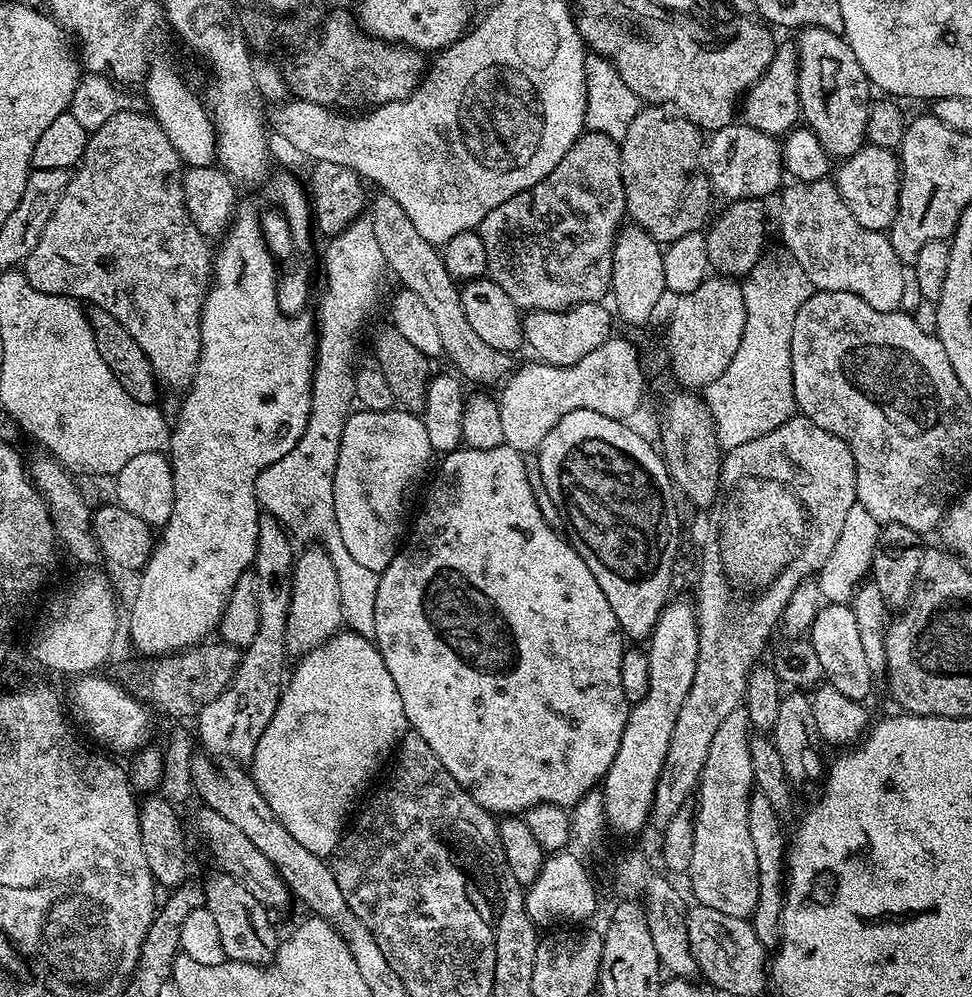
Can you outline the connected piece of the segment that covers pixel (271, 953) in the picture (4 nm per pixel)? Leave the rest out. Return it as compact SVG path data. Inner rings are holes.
M213 871L209 880L203 881L204 885L204 907L210 910L214 922L218 926L218 934L222 938L222 950L225 957L247 964L259 964L267 966L276 957L278 947L278 935L276 928L272 925L269 909L242 886L228 872Z

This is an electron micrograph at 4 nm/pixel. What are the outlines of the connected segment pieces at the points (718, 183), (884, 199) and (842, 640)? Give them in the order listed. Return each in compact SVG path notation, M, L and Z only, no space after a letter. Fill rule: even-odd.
M733 122L711 133L706 140L706 171L717 197L725 196L725 201L764 200L781 187L780 179L785 179L784 154L779 139L760 130L754 130L743 122Z
M865 143L852 156L845 156L839 161L840 169L834 172L834 183L842 194L842 202L858 218L866 230L884 232L891 229L898 210L900 193L900 158L893 149L879 148Z
M847 603L821 605L809 628L809 638L810 650L818 656L818 662L824 670L825 681L841 691L846 698L865 701L874 683L874 677L867 665L866 654L863 653L862 638L859 637L857 618L851 605Z

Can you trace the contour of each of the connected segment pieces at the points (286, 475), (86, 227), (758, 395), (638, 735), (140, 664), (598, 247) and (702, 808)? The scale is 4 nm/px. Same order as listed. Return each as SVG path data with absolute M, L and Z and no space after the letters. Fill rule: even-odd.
M359 218L346 226L337 236L327 241L328 249L324 252L324 293L320 296L320 305L314 311L316 329L316 365L312 371L312 397L310 398L308 421L298 446L290 450L278 462L266 466L256 479L256 500L265 513L272 515L290 530L293 537L301 536L304 542L315 542L327 552L330 562L334 562L334 574L338 574L338 594L342 598L344 624L358 635L374 637L374 602L378 598L380 577L366 566L358 566L350 558L350 550L338 534L338 522L334 514L334 470L338 462L338 450L344 424L354 408L356 398L356 378L352 354L360 322L367 314L376 298L376 276L385 275L386 265L382 258L382 249L378 247L378 238L374 238L374 226L371 219Z
M119 110L89 135L84 156L76 165L74 175L66 186L58 206L54 206L54 214L50 214L50 222L46 222L46 230L42 230L42 238L38 238L38 246L34 246L28 259L23 261L22 271L25 278L30 282L30 286L34 286L34 290L49 292L52 296L70 296L80 302L89 300L90 303L96 304L92 306L95 306L99 311L109 312L131 334L134 342L138 342L138 346L144 351L146 358L152 364L152 368L156 371L157 381L163 387L165 384L168 388L184 390L191 385L200 361L200 315L204 305L204 296L210 287L214 256L211 249L208 250L209 241L204 233L200 231L200 227L192 221L190 214L184 209L180 153L176 151L166 134L166 130L162 130L156 117L147 111L144 112Z
M783 258L784 260L778 262L768 259L760 259L752 273L743 281L746 322L742 330L742 342L734 358L726 366L726 370L706 389L708 413L712 416L716 427L716 440L724 450L737 448L742 446L742 442L750 442L754 438L766 435L767 432L786 423L794 412L792 363L790 362L792 327L802 302L808 300L814 289L808 281L808 275L791 259Z
M669 599L647 641L650 686L644 697L631 705L618 754L614 754L614 762L602 781L604 818L611 831L613 828L616 832L636 832L648 824L666 750L674 734L676 715L690 692L690 682L696 680L694 670L698 662L700 633L697 614L691 603L676 599Z
M205 642L191 648L181 648L180 651L169 652L166 656L128 660L125 664L117 666L114 673L115 679L128 695L135 696L137 700L143 700L145 705L153 709L156 707L158 711L165 712L168 716L180 716L176 718L186 718L182 716L195 718L203 708L210 706L210 702L217 700L222 690L226 690L226 686L230 684L240 665L241 649L234 647L233 644L212 643Z
M585 131L566 150L562 162L532 188L514 194L502 206L494 206L478 229L482 246L486 246L487 275L516 304L529 312L566 311L579 304L594 304L609 295L612 287L612 259L616 238L626 220L620 146L606 134Z
M744 710L729 711L727 718L715 731L714 738L710 738L710 754L706 754L700 783L694 793L693 854L686 873L686 879L692 883L692 900L697 905L744 920L751 917L759 897L758 858L755 857L754 845L750 840L750 827L747 826L748 800L754 791L749 739L750 725L747 711Z

